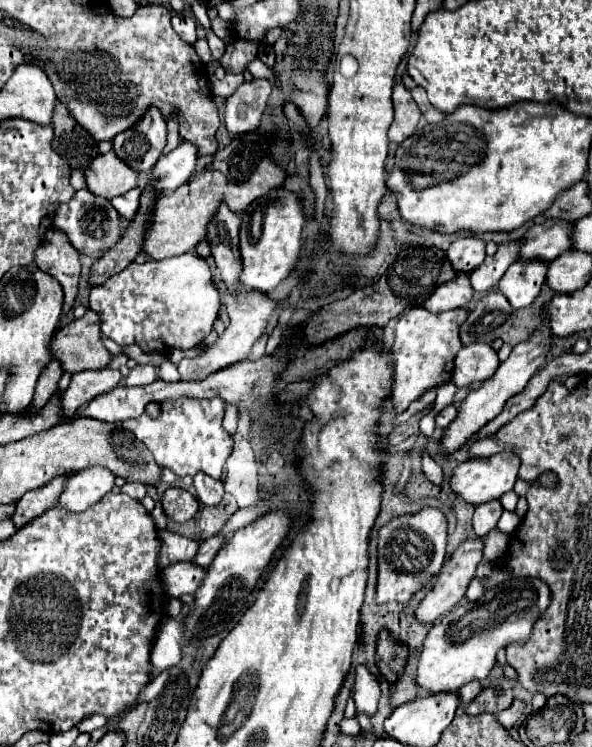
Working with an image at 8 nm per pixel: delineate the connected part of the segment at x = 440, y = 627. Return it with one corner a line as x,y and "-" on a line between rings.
507,579
507,583
501,583
497,589
491,587
491,591
485,591
477,601
457,605
443,619
439,619
439,623
435,623
433,629
427,633
415,677
417,685
427,689
429,693
441,693
441,691
457,691
459,687
463,687
473,679
483,681
495,667
497,653
501,649
505,649
509,643
527,643
527,637
531,637
539,613
545,611
549,603
551,603
551,589
547,587
547,583
543,583
543,579

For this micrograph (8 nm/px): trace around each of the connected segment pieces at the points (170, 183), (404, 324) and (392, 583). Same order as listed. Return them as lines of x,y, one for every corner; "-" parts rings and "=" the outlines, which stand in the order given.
181,141
177,149
163,155
153,167
151,181
155,183
155,189
175,191
183,183
187,183
187,179
197,171
197,159
199,159
197,147
193,143
=
411,307
409,313
401,315
395,327
395,341
391,347
393,359
393,383
391,383
391,403
395,413
403,413
415,399
425,391
445,385
451,381
455,355
461,349
459,327
467,319
467,309
455,309
445,313
429,313
423,307
=
423,507
413,515
397,515
379,529
377,545
379,569
375,603
409,603
413,595
423,589
443,567
447,547
447,517
437,507

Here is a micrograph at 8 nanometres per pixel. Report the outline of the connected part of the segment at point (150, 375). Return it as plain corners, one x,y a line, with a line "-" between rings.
137,365
135,369
131,369
131,373
127,375
125,383
129,387
143,387
147,383
153,383
157,379
157,369
153,365

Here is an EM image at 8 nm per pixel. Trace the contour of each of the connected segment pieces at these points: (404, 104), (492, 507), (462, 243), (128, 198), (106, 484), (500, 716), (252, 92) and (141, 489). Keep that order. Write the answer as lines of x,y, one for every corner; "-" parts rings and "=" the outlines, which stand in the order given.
397,83
393,87
393,109
395,109
395,119
389,129
389,141
393,145
399,145
415,133
415,127
421,117
417,103
413,101
411,93
405,89
403,83
=
487,501
475,507
475,515
473,515
473,529
479,537
485,537
489,531
493,531
497,527
497,521
503,513
503,507
499,501
=
475,235
459,237
447,249
447,259
451,261
453,269
469,273
475,267
479,267
479,263
483,263
483,259
487,257
485,245
487,243
483,239
479,239
479,237
475,237
=
135,187
133,191
129,191
127,195
121,195
121,197
115,197
113,201
111,201
111,205
119,211
119,215
121,217
125,217
125,219
133,219
135,217
135,213
137,213
137,209
139,209
139,197
141,197
141,189
139,187
=
87,467
83,471
77,471
69,479
65,491
59,497
59,505
67,511
79,513
97,503
109,491
113,491
113,487
115,475
111,471
107,471
105,467
=
515,699
509,709
497,713
495,717
497,717
497,721
507,729
507,727
513,727
513,725
519,721
519,717
523,715
523,711
525,711
525,701
523,701
523,699
=
253,79
245,81
231,97
227,97
225,125
231,135
251,131
259,125
271,91
273,85
267,79
=
135,481
135,483
125,483
125,485
121,487
121,491
127,493
127,495
131,495
133,499
139,499
139,501
147,495
147,493
145,493
145,485
143,485
143,483
137,483
137,481

